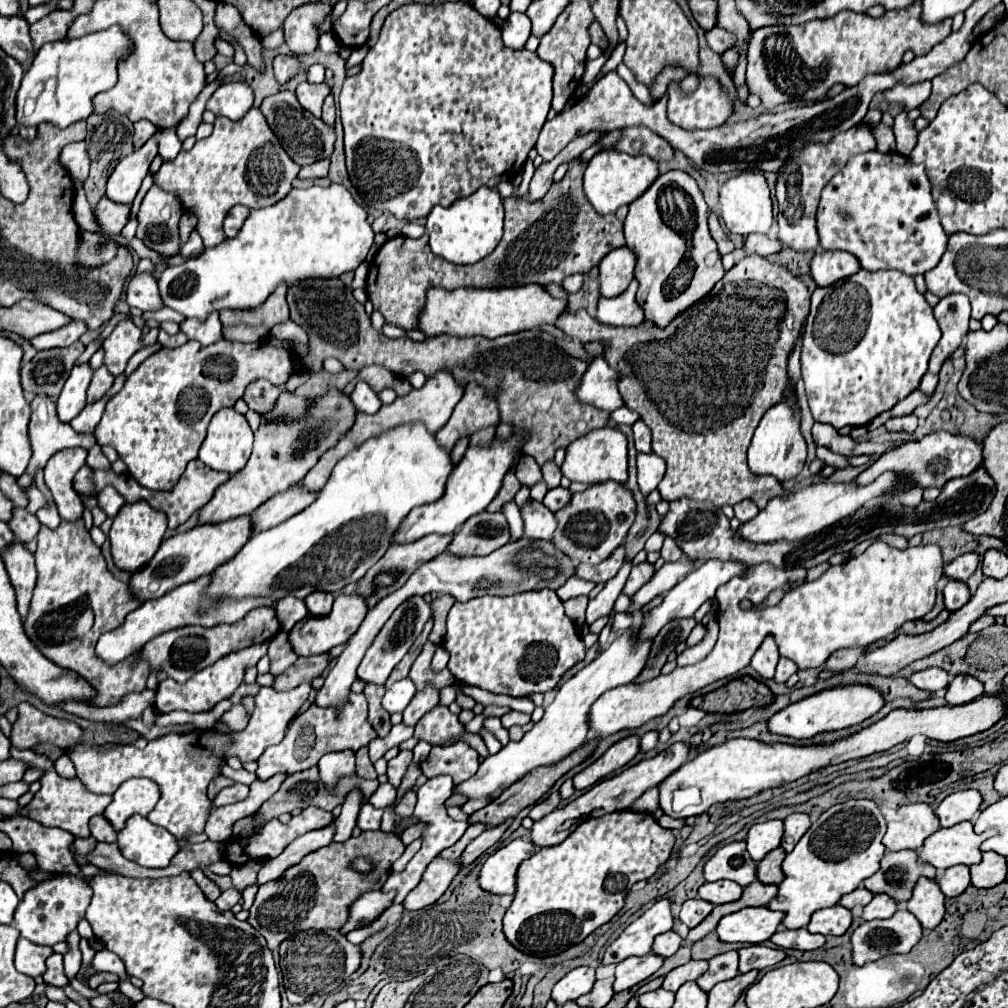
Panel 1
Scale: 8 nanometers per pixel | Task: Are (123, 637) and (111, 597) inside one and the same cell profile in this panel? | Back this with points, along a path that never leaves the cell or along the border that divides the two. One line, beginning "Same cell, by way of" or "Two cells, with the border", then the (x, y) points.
Two cells, with the border (97, 644), (99, 637), (103, 633), (121, 627), (127, 615), (138, 609), (142, 602)

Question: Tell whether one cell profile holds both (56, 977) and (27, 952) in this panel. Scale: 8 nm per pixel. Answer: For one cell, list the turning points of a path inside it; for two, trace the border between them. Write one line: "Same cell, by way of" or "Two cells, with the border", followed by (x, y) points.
Two cells, with the border (43, 976), (46, 971), (46, 960), (54, 953)

